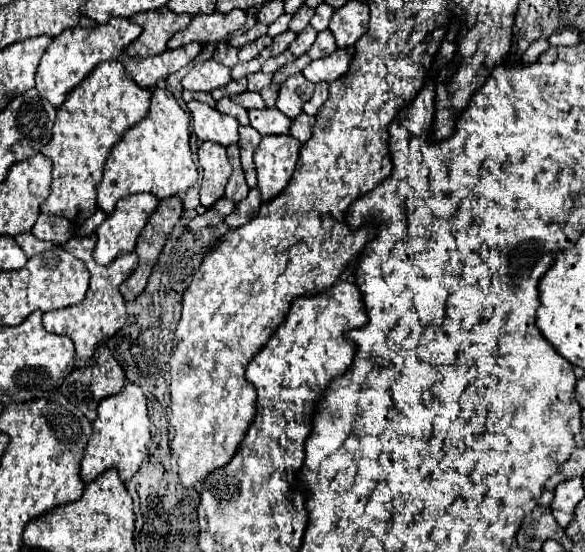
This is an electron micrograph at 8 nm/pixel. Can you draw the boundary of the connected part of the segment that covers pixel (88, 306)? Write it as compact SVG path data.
M94 234L92 236L74 236L72 240L68 240L64 244L64 250L74 254L76 258L80 258L88 272L90 272L90 288L88 288L88 294L86 298L76 304L76 306L68 306L64 310L54 310L54 312L46 312L44 314L44 328L48 332L54 332L54 334L62 334L62 336L68 336L74 346L76 346L76 354L82 358L82 360L90 360L98 342L102 340L108 340L112 338L126 322L126 302L124 298L120 296L118 292L118 286L134 272L134 268L138 266L138 256L136 252L130 252L130 254L122 254L118 256L114 262L110 262L108 266L100 266L94 262L92 258L92 250L96 246L96 240L94 240Z

